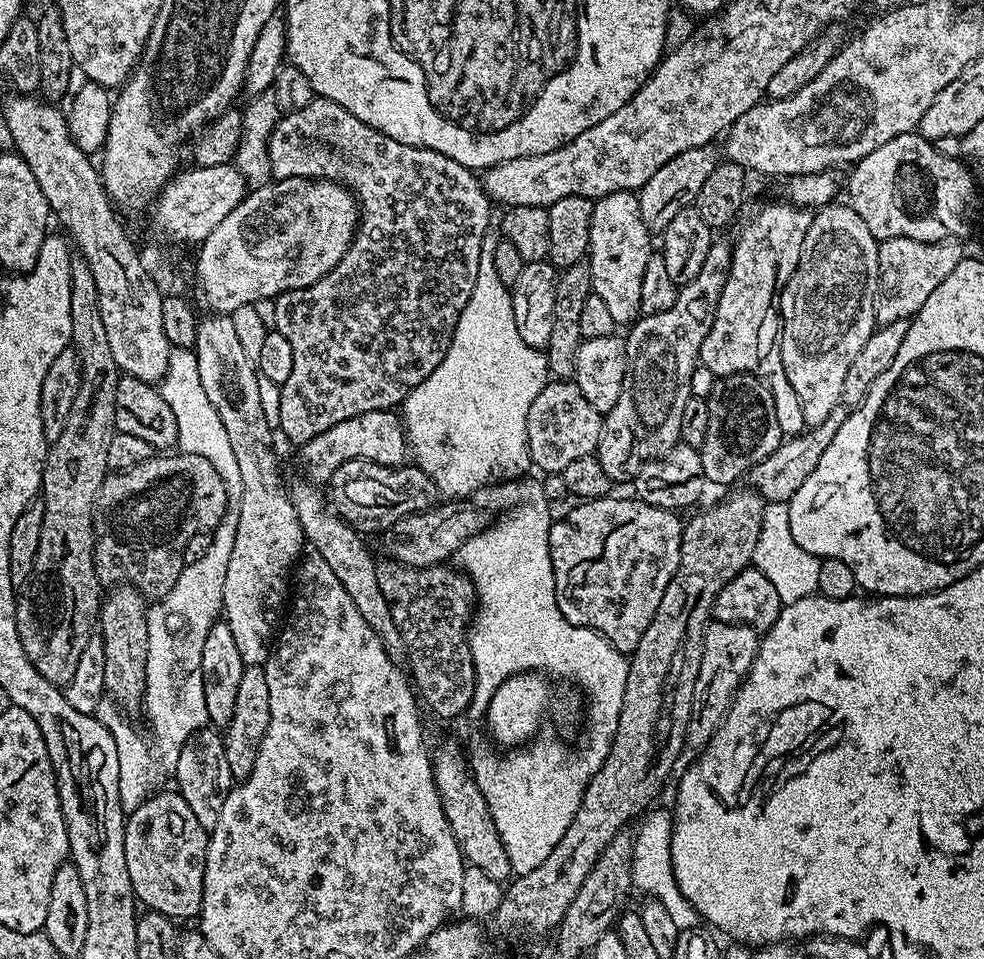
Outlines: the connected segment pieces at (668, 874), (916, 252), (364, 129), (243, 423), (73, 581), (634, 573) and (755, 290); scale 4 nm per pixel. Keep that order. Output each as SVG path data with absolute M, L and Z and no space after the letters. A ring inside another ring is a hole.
M649 811L643 817L644 825L634 832L634 854L632 855L632 888L645 892L644 896L657 900L666 906L676 927L687 930L697 927L698 917L695 910L686 902L682 890L678 890L678 882L674 878L672 859L670 858L670 838L672 837L672 818L667 811Z
M890 238L879 241L878 286L874 298L874 314L877 325L898 322L899 320L911 321L918 310L946 282L946 274L958 266L958 262L965 259L966 252L959 239L939 240L938 242L918 242L914 238Z
M313 98L310 106L302 106L302 110L284 112L274 126L268 139L268 157L272 163L272 176L285 180L291 176L306 176L343 182L353 193L358 194L358 204L362 209L360 223L356 230L356 239L342 254L338 266L330 270L318 282L305 288L283 292L275 297L274 318L275 331L290 342L290 350L294 350L294 370L290 370L290 378L279 385L280 392L280 428L284 436L295 446L303 446L318 434L330 430L330 426L338 426L338 422L346 422L346 418L354 418L358 414L366 414L374 410L392 410L403 405L410 390L414 390L423 380L430 378L434 370L442 362L448 352L454 330L458 326L458 318L462 310L466 310L466 302L470 302L470 294L474 290L474 282L478 278L478 266L482 254L483 232L487 228L488 219L492 212L488 195L484 193L481 177L473 169L454 162L454 158L446 158L429 148L415 148L409 144L398 142L378 130L374 130L366 122L354 118L350 110L338 106L338 102L323 98ZM284 156L292 160L300 160L287 168Z
M208 314L205 317L205 320L203 317L196 326L194 355L198 365L198 378L202 382L202 390L206 390L206 398L210 398L210 406L218 410L222 426L226 426L226 438L230 438L230 447L234 449L234 462L238 462L238 474L242 474L244 491L240 495L234 554L230 554L230 566L226 570L222 616L234 633L234 643L238 646L238 654L242 654L244 665L262 666L272 655L274 637L281 623L280 611L283 608L285 611L286 597L290 592L290 577L293 575L294 565L301 559L300 547L305 547L306 541L302 526L298 522L298 514L292 505L289 489L284 489L282 481L276 481L276 448L272 445L272 428L268 425L264 400L260 397L262 380L258 375L257 365L253 357L252 360L248 357L244 340L240 337L240 332L232 321L235 319L231 315Z
M78 254L73 255L70 262L70 322L71 347L80 359L80 385L62 434L58 434L58 438L48 445L42 485L42 538L38 542L38 554L32 576L16 601L18 638L22 638L26 658L32 663L34 670L38 670L42 678L46 678L46 682L61 686L68 684L70 678L74 678L78 658L82 658L82 650L86 650L86 642L90 642L100 615L102 585L96 573L94 559L94 509L98 504L102 482L105 476L109 475L106 446L110 446L110 438L117 431L116 387L122 375L120 367L114 362L114 354L110 354L106 325L102 323L102 310L98 310L98 285L94 283L94 274L91 273L90 266L86 266L86 262Z
M613 494L604 496L600 500L586 500L577 503L575 505L577 508L570 509L565 520L557 519L549 530L549 552L552 559L552 573L556 579L558 610L562 610L562 614L574 626L594 630L598 635L606 637L610 646L614 646L619 652L631 654L638 646L638 642L642 642L642 634L646 634L646 626L650 626L650 618L654 618L654 613L658 610L658 602L662 602L662 594L666 594L666 586L678 570L684 524L676 517L679 515L671 508L659 508L635 498L619 500L618 496Z
M791 202L783 203L766 205L734 240L730 274L726 286L722 286L722 298L718 298L710 334L706 334L706 342L702 342L700 363L717 378L739 372L759 376L774 398L781 433L790 437L800 435L806 425L802 418L802 402L798 394L794 394L790 378L786 378L780 357L778 293L798 266L800 247L806 230L810 230L813 213Z

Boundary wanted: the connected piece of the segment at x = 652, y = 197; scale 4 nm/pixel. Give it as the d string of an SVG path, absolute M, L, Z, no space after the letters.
M715 143L703 144L690 150L682 150L666 166L661 166L650 182L646 182L638 189L638 210L642 210L642 222L648 224L648 231L652 234L663 234L666 226L682 210L693 207L698 198L698 190L706 183L706 178L721 163L722 156Z

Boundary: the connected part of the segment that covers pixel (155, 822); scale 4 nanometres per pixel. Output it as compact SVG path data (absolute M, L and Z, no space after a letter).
M160 790L142 801L138 810L127 813L124 821L124 849L126 850L126 870L130 870L132 893L145 909L160 912L181 922L187 916L199 917L204 889L204 871L206 870L206 850L209 833L194 818L194 810L186 806L179 791Z

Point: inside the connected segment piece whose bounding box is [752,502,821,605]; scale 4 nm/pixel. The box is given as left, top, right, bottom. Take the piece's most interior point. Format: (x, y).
(794, 572)

